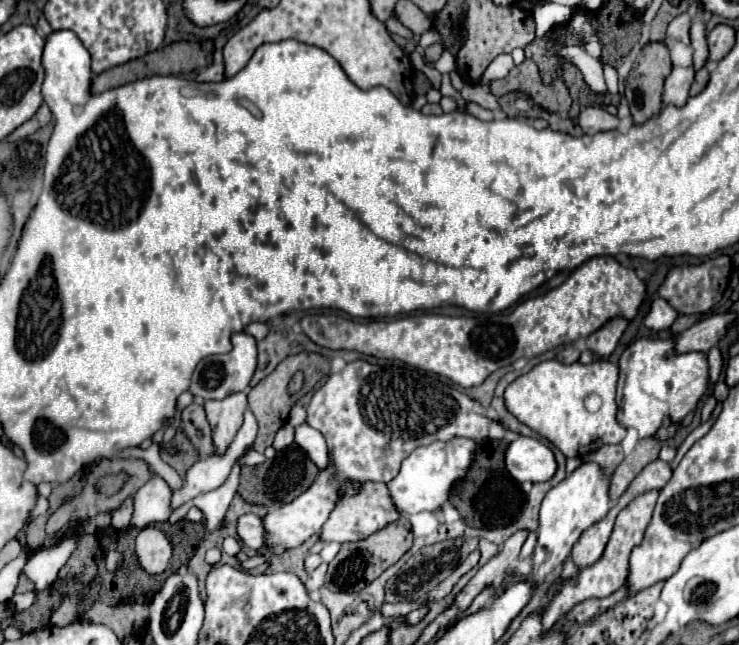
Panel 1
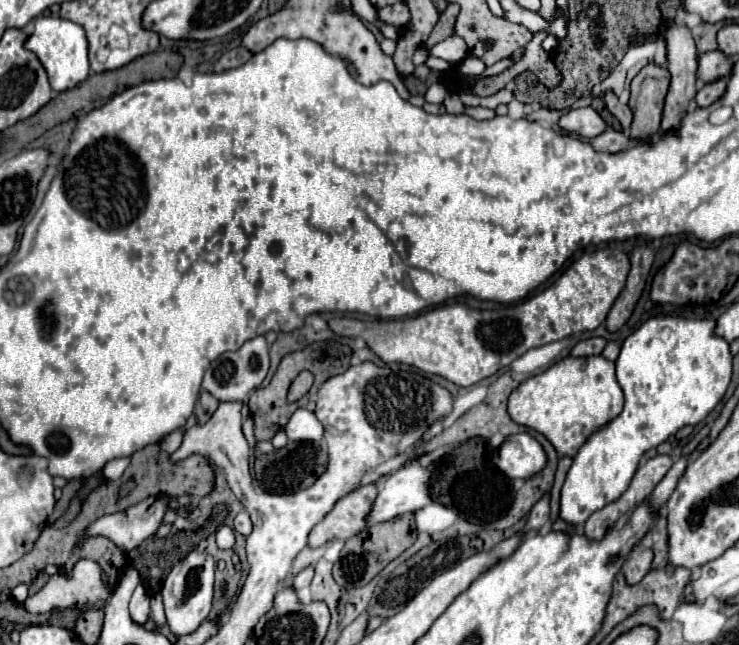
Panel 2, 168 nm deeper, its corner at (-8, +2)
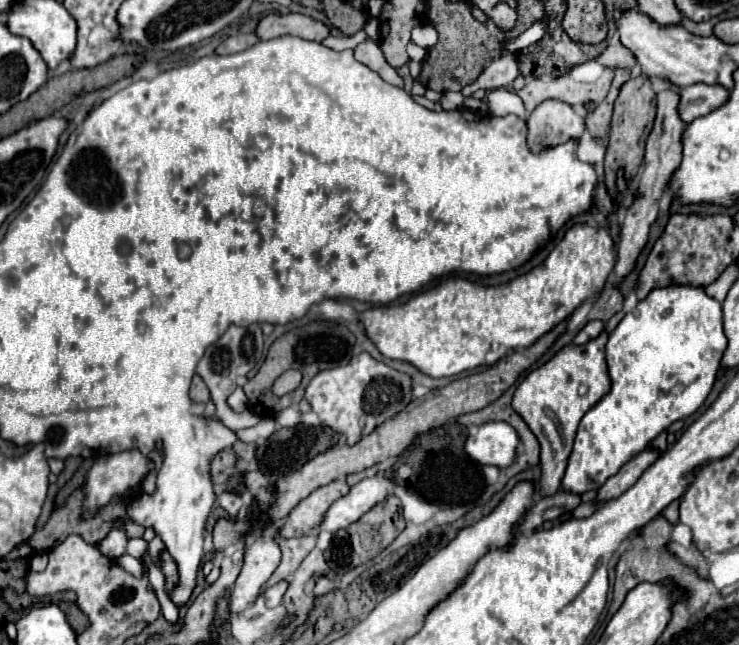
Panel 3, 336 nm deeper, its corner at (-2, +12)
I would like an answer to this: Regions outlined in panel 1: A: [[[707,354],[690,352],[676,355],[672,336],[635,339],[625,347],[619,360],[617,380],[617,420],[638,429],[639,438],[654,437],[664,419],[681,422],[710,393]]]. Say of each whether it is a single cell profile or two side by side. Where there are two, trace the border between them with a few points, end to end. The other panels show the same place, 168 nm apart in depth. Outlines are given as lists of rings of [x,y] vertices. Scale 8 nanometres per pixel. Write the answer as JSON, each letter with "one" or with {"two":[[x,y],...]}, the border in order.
{"A":"one"}

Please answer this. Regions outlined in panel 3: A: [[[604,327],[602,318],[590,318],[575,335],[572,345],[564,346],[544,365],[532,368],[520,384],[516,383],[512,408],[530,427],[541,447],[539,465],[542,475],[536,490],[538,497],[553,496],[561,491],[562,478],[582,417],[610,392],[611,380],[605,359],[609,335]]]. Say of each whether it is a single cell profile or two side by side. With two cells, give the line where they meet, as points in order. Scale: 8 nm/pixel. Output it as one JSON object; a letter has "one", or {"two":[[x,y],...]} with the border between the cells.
{"A":{"two":[[603,331],[585,343],[572,344]]}}

